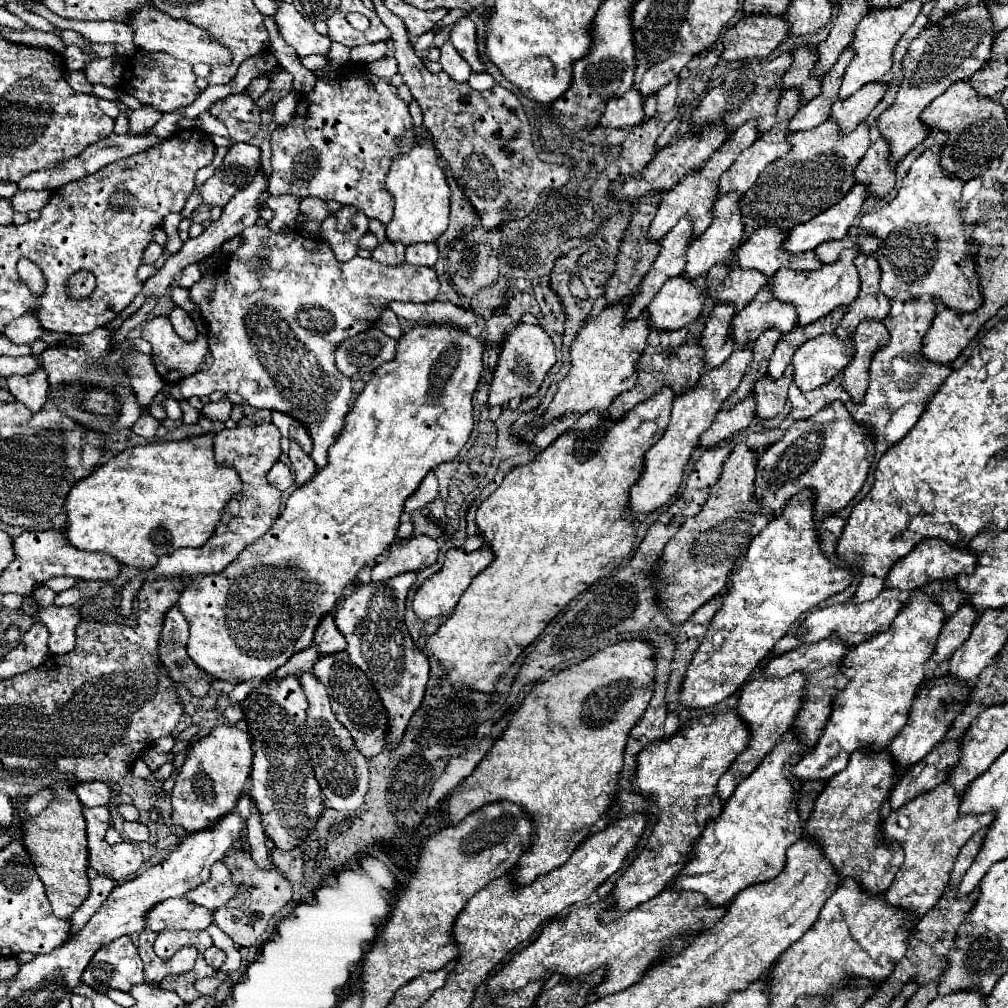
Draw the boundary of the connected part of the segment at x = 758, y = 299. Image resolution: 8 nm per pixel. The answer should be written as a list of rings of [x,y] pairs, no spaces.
[[[770,283],[760,289],[760,293],[736,313],[732,321],[732,337],[738,345],[748,343],[748,335],[760,335],[770,327],[778,327],[782,333],[788,333],[796,327],[794,305],[786,305],[786,301],[778,301],[774,293],[770,293]]]

